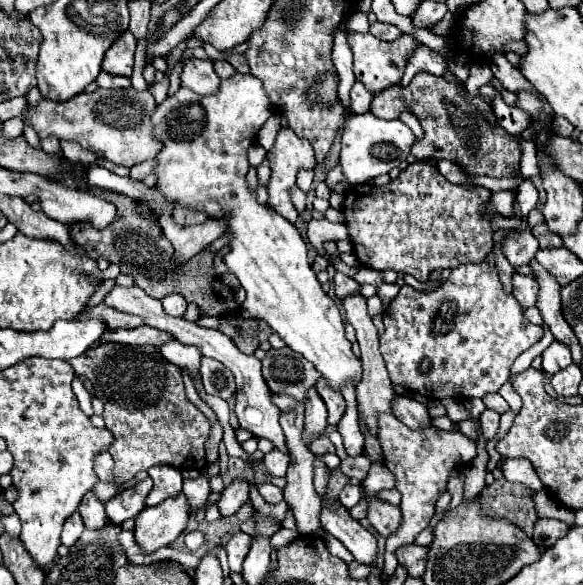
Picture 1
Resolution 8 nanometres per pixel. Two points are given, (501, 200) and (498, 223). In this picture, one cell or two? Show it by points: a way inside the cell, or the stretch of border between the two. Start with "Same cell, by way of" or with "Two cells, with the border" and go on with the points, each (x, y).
Two cells, with the border (499, 215), (505, 218), (513, 218), (513, 205), (516, 198)

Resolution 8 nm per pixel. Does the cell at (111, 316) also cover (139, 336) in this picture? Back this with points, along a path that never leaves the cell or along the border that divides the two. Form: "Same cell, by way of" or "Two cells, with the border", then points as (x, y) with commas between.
Two cells, with the border (107, 330), (121, 328), (135, 329), (136, 327), (141, 327), (145, 324)

